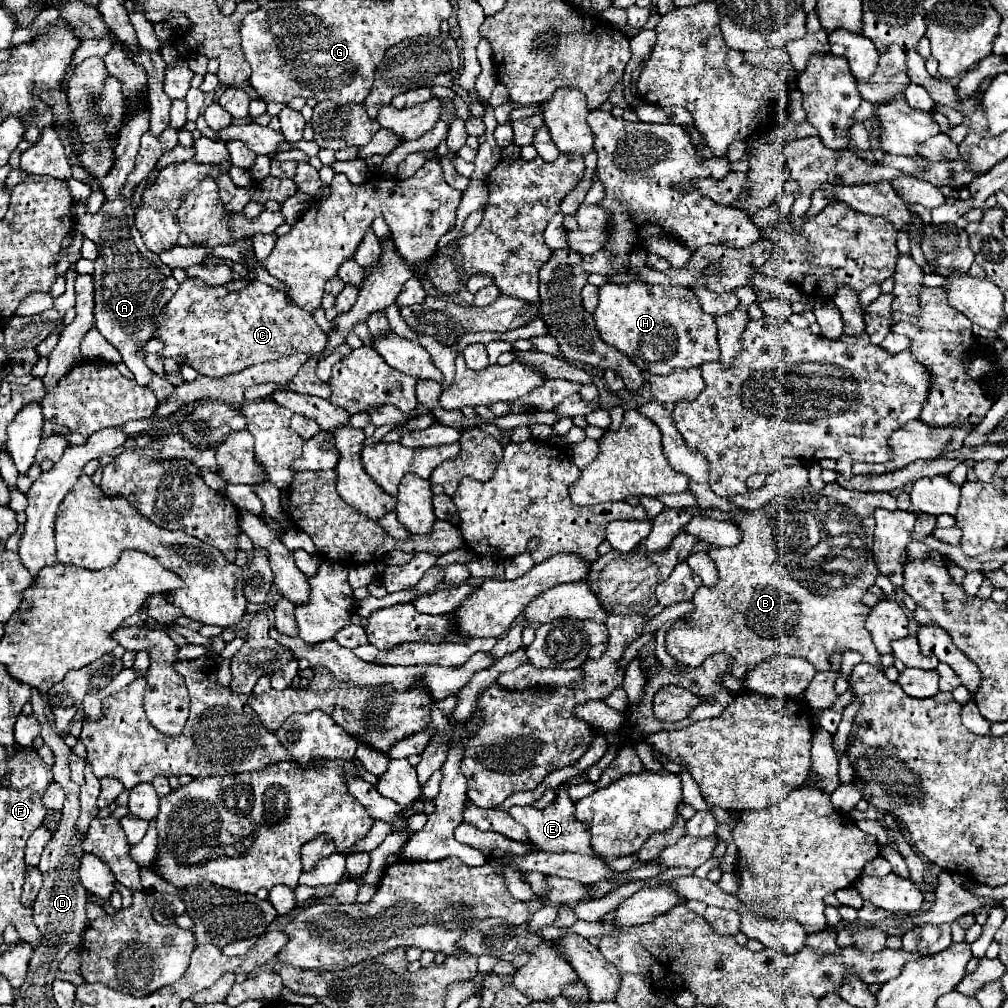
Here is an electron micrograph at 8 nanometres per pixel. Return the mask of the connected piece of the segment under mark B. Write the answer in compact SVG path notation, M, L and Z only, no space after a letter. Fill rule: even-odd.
M826 484L824 490L814 490L810 486L806 488L800 488L800 490L792 490L788 492L786 496L778 496L768 508L764 508L762 512L754 510L748 514L738 514L736 516L736 524L742 528L742 540L740 544L732 546L732 548L718 548L718 550L710 550L710 556L712 560L716 562L718 566L718 576L720 576L720 582L714 584L714 586L700 586L696 592L694 592L694 598L692 598L692 604L694 604L694 610L684 614L682 618L672 622L672 626L668 628L666 632L666 652L680 664L688 664L688 666L698 666L700 662L704 662L704 658L708 654L714 654L714 652L728 652L732 654L734 658L734 666L732 666L732 676L738 678L740 682L746 680L746 674L760 662L766 662L770 660L772 656L776 654L790 654L790 656L800 656L804 660L808 660L816 672L826 672L830 670L830 664L828 664L828 658L834 654L834 652L844 652L844 650L856 650L862 654L864 662L868 664L874 664L878 666L878 652L876 652L876 646L872 642L872 634L866 630L866 620L870 616L870 608L866 604L862 604L862 596L866 594L866 590L874 584L874 580L878 578L878 570L876 570L876 562L872 558L872 542L874 542L874 528L876 528L876 520L874 520L874 512L878 508L886 508L886 510L898 510L896 506L896 498L888 492L872 492L872 494L866 494L866 492L854 492L854 490L846 490L842 488L840 484Z

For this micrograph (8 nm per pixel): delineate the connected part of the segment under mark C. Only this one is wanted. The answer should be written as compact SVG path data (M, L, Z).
M186 278L178 286L172 300L156 316L156 328L152 338L164 344L164 350L158 354L162 360L174 358L178 364L186 362L198 374L204 374L210 378L222 378L228 374L236 374L252 364L278 360L280 356L288 356L296 352L320 354L320 350L324 350L326 346L328 336L306 310L292 304L284 292L268 284L252 282L244 290L230 292L226 286L208 286L200 278Z

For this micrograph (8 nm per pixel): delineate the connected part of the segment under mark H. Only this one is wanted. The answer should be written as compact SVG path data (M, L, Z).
M646 282L600 286L596 328L604 342L624 352L644 374L670 374L674 368L702 366L720 358L714 318L700 308L698 296L684 286L654 286Z

